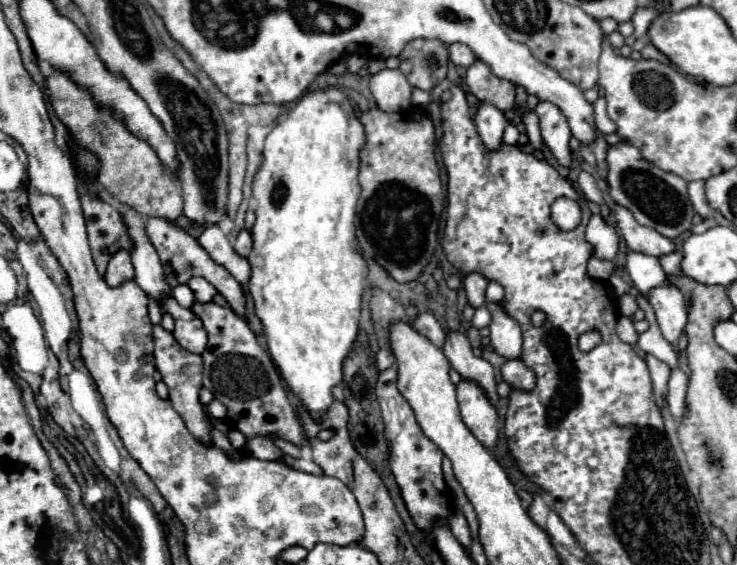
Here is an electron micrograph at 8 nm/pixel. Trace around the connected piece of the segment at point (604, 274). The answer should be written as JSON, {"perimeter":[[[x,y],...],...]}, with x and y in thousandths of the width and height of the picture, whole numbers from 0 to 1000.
{"perimeter":[[[801,457],[798,464],[798,485],[811,496],[825,496],[833,481],[833,464],[820,464],[811,457]]]}

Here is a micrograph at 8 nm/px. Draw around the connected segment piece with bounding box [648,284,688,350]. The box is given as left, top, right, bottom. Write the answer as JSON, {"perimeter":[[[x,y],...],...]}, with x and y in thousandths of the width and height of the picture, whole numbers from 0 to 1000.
{"perimeter":[[[890,506],[890,513],[885,513],[885,520],[879,520],[879,535],[885,538],[890,563],[893,563],[893,577],[901,591],[901,598],[920,619],[920,595],[925,591],[928,577],[931,577],[931,535],[928,535],[928,520],[923,520],[923,513],[917,513],[917,506]]]}

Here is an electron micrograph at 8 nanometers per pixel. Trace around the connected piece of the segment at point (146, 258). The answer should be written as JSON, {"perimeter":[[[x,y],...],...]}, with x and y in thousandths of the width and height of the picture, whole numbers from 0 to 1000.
{"perimeter":[[[174,365],[166,368],[163,382],[174,407],[174,421],[179,421],[176,453],[179,453],[179,467],[185,478],[182,496],[217,542],[217,520],[231,520],[233,510],[228,506],[228,499],[223,499],[223,478],[217,471],[217,457],[206,428],[201,428],[193,382],[185,379],[185,372]]]}

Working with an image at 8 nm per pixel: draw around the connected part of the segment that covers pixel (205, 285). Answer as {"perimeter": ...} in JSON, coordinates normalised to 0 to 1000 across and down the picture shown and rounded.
{"perimeter":[[[258,492],[255,506],[263,517],[266,535],[274,535],[274,538],[277,535],[288,535],[288,527],[293,520],[293,510],[282,496],[277,496],[277,492]]]}

